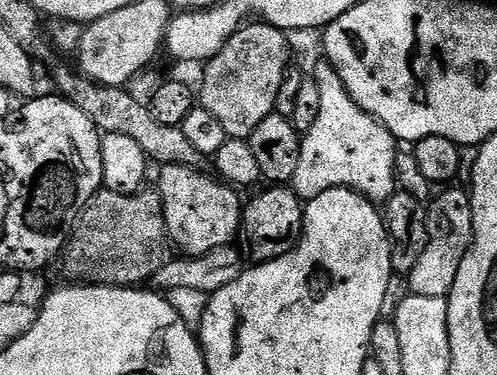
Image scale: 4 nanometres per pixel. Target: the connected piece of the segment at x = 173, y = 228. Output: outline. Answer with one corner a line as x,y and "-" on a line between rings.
167,164
159,172
162,173
158,176
156,191
162,198
166,234
169,243
173,247
175,244
182,256
208,254
208,250
235,243
244,204
241,199
238,201
239,193
231,185
188,166

